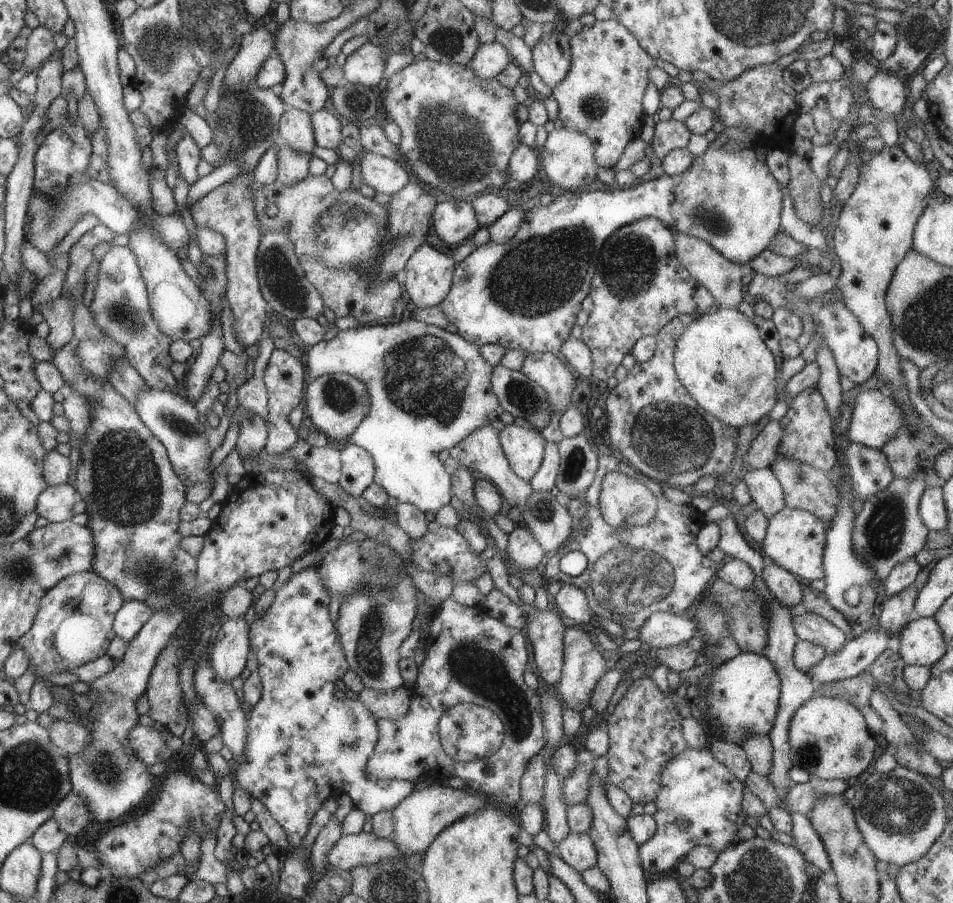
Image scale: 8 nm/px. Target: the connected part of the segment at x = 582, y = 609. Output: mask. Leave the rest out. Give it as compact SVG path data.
M564 584L555 598L564 616L572 618L578 624L589 625L595 622L594 612L581 588Z

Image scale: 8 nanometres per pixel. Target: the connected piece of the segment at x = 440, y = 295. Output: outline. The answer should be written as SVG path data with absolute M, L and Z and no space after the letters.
M421 244L406 263L402 274L409 306L428 308L441 304L450 292L456 263L454 257L439 252L432 245Z

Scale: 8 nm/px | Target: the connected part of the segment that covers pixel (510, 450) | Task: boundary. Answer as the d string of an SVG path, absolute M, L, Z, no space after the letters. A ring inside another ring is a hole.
M512 423L505 425L499 432L499 441L510 468L520 478L529 481L538 472L543 461L547 441L542 433Z

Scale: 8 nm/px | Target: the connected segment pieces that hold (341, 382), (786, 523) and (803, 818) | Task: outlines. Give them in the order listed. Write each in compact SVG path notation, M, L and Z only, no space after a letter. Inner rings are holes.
M328 373L310 380L305 386L306 410L318 430L328 436L329 442L343 444L371 411L367 386L350 373Z
M786 506L770 518L762 548L766 557L809 584L825 576L823 558L826 543L827 530L822 519L811 512Z
M788 808L788 812L793 818L793 836L794 846L802 853L802 856L810 864L814 864L820 872L832 872L827 850L824 843L820 840L815 828L811 825L806 815L796 813Z

